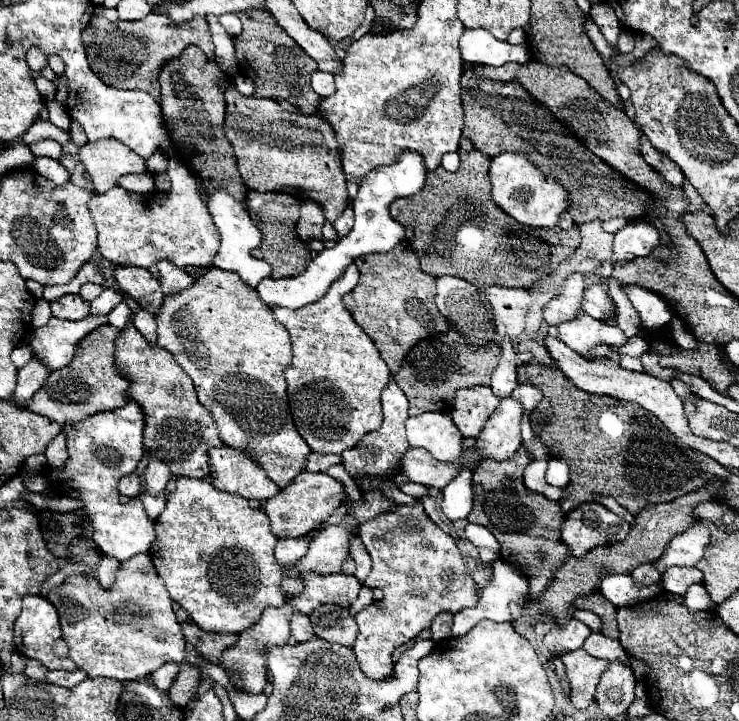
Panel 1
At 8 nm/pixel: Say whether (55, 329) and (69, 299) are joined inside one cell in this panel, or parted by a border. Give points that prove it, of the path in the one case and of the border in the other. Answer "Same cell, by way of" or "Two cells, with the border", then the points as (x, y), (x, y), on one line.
Two cells, with the border (53, 317), (62, 320), (80, 321), (84, 318), (87, 318), (90, 315)

